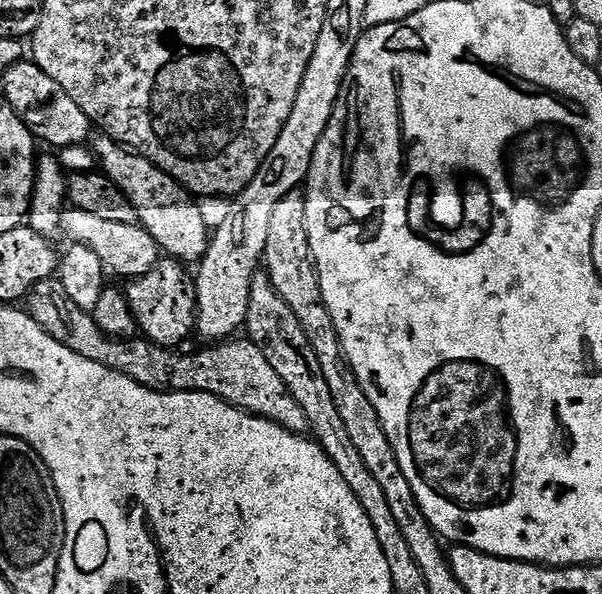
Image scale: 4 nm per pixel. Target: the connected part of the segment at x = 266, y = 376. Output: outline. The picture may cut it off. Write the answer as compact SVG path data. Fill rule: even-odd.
M57 277L41 281L27 292L25 310L40 329L49 333L53 341L61 341L65 349L73 349L73 353L80 357L89 357L89 361L97 361L97 365L105 365L137 381L137 385L145 385L145 389L204 391L250 415L259 415L270 423L279 423L287 431L303 433L308 430L301 405L293 401L289 389L285 389L285 381L277 377L277 369L265 361L265 353L261 353L261 349L257 349L257 345L253 345L246 337L235 337L208 346L208 351L195 351L192 355L178 355L181 354L178 350L162 347L143 337L126 341L111 339L101 325L97 325L92 312L81 309L81 305L69 298L69 293L65 293L65 285L61 285Z

